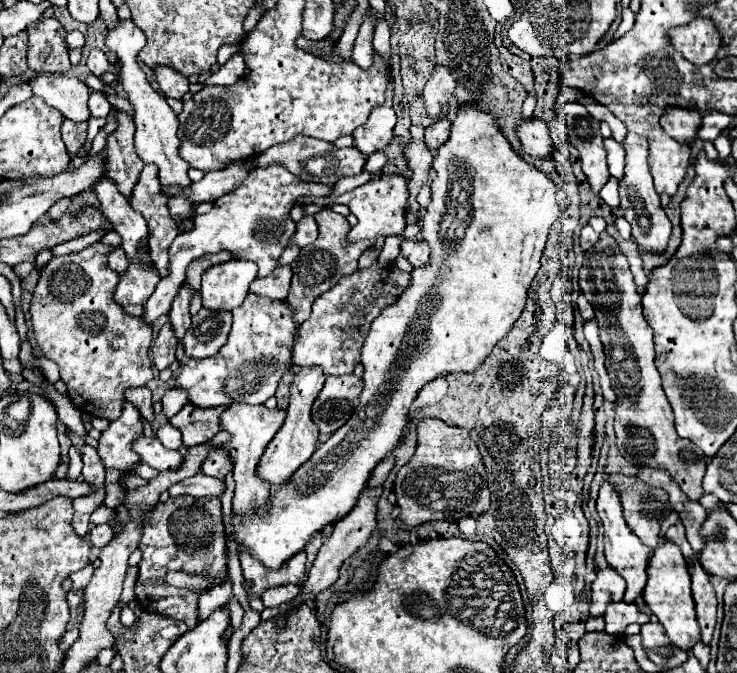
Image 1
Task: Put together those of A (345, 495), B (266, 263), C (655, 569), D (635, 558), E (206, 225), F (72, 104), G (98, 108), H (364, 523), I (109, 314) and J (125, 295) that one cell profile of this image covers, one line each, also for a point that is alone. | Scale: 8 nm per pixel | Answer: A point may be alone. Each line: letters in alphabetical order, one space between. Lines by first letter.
A
B E
C
D
F
G
H
I
J

